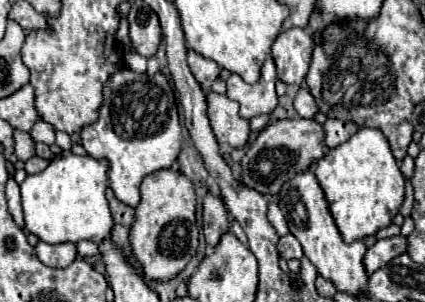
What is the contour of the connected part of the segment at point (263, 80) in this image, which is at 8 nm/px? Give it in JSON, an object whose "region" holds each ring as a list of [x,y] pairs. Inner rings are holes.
{"region":[[[268,54],[262,64],[258,82],[246,84],[238,74],[232,74],[226,82],[228,86],[226,96],[240,104],[240,116],[246,120],[260,114],[270,114],[278,104],[274,82],[276,82],[276,64]]]}

